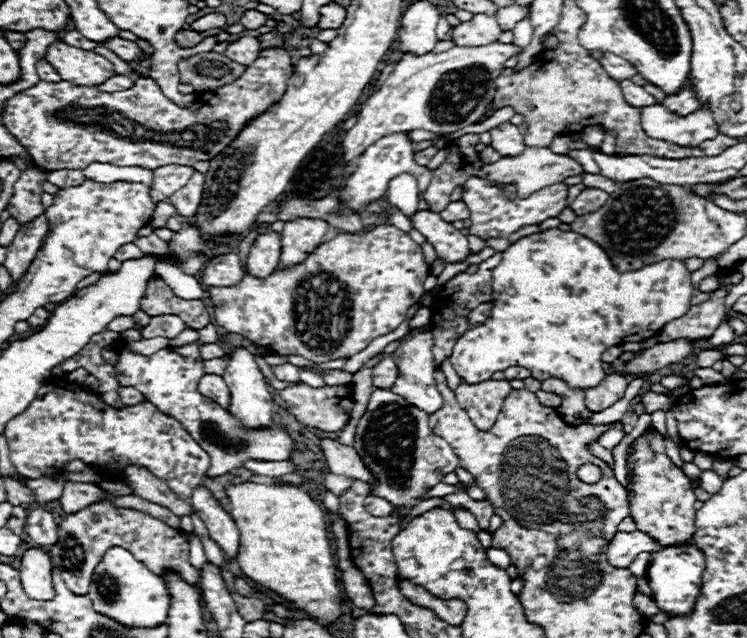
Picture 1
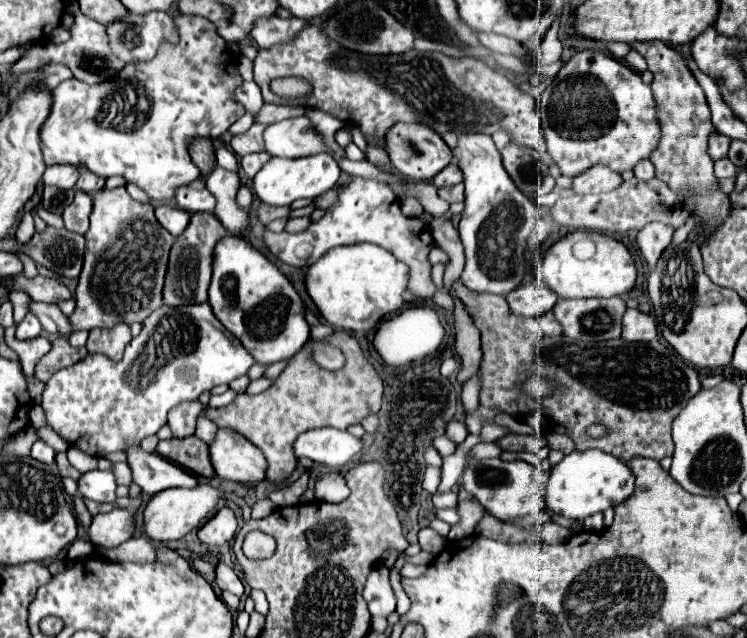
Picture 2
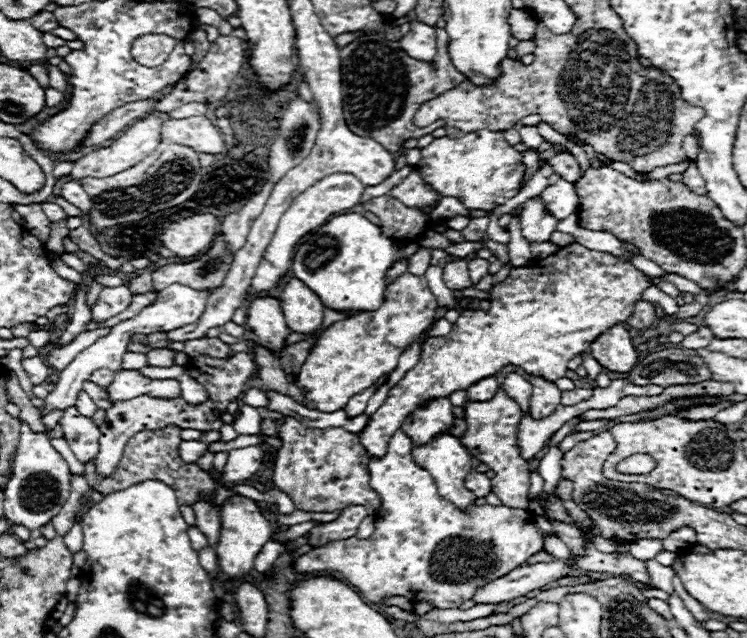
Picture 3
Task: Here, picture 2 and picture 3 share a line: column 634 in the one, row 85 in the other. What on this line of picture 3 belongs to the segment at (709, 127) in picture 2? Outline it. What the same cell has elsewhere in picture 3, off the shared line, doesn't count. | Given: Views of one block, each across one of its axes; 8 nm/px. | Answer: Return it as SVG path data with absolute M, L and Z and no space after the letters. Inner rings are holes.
M36 64L36 66L30 66L28 72L44 86L44 88L50 88L50 78L48 78L48 70L44 64Z

